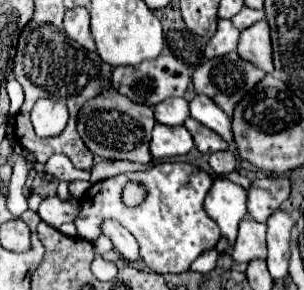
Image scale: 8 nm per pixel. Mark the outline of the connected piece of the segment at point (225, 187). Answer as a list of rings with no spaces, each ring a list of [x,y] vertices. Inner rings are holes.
[[[215,180],[205,198],[205,212],[219,224],[221,234],[229,240],[229,248],[225,250],[225,254],[229,254],[233,248],[237,224],[247,216],[245,202],[247,190],[229,180]]]

